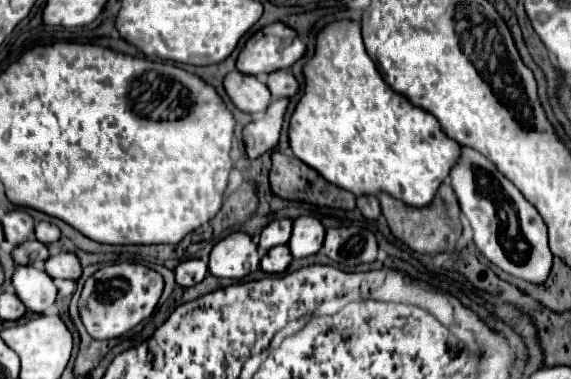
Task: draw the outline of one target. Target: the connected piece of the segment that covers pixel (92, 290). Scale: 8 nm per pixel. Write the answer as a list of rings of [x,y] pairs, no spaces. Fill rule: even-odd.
[[[115,263],[95,271],[79,297],[79,315],[87,333],[95,339],[115,339],[147,319],[159,303],[163,277],[139,263]]]

